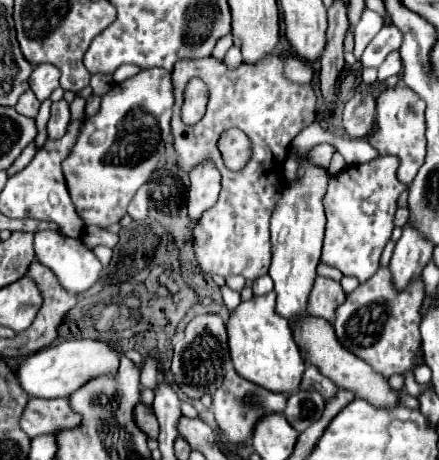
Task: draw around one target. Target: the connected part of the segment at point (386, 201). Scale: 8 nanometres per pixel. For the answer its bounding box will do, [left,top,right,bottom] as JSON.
[322,157,406,283]

